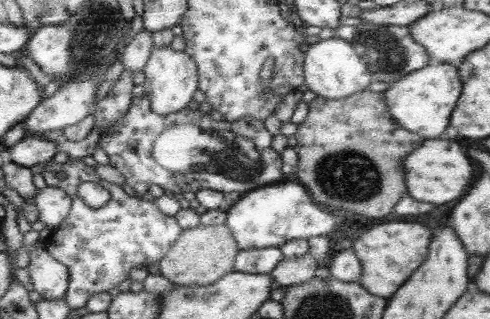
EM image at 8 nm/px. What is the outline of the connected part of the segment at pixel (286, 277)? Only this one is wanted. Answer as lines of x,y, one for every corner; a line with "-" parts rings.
308,252
301,257
284,257
271,274
281,286
289,287
316,278
319,266
320,264

